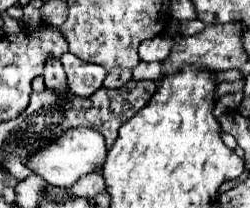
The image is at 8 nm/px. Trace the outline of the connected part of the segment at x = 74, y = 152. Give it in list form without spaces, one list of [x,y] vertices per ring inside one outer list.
[[[77,127],[77,129],[69,129],[65,131],[59,139],[55,139],[51,145],[39,149],[37,153],[33,153],[27,161],[27,167],[43,177],[49,185],[59,185],[59,187],[65,187],[69,189],[77,177],[81,175],[87,175],[87,173],[93,173],[93,169],[97,165],[103,165],[107,157],[107,147],[105,147],[105,139],[101,133],[97,131],[91,131],[91,129],[85,129],[85,127]]]

